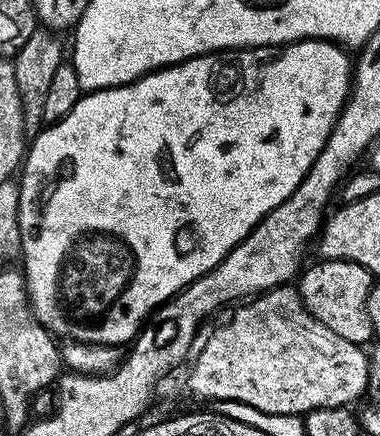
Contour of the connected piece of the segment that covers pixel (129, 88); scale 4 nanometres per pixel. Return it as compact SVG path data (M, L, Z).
M296 40L292 44L269 46L267 48L242 48L214 52L207 56L195 56L193 60L183 60L181 64L173 64L170 68L161 68L158 72L149 72L148 75L141 76L133 84L124 84L121 88L103 88L101 92L88 92L81 95L78 106L74 106L74 110L70 110L70 114L66 114L66 118L62 118L57 124L48 124L41 127L40 131L31 137L26 148L26 155L22 161L22 175L18 180L20 186L20 213L18 214L21 232L20 250L22 261L24 260L22 271L26 277L28 291L35 307L37 309L57 308L60 311L61 318L68 323L69 333L67 335L71 339L81 340L83 344L131 345L136 337L140 335L145 325L151 321L148 319L151 318L152 311L155 308L160 308L167 300L174 299L183 288L190 287L195 280L196 283L203 281L209 272L214 271L227 258L230 250L234 250L234 246L241 244L264 218L269 216L278 206L282 206L282 202L286 202L290 198L290 194L294 194L294 190L302 182L302 178L306 178L306 174L314 166L318 154L326 146L332 128L336 124L336 119L344 109L345 102L348 101L348 93L352 91L353 71L353 57L341 45L334 44L331 40Z

